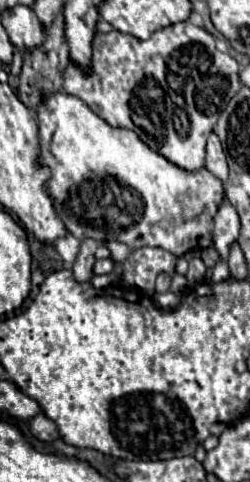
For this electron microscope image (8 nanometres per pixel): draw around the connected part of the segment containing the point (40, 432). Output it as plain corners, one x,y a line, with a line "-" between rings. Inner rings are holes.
39,412
33,420
31,420
31,434
43,442
53,442
59,438
59,430
57,426
43,414

